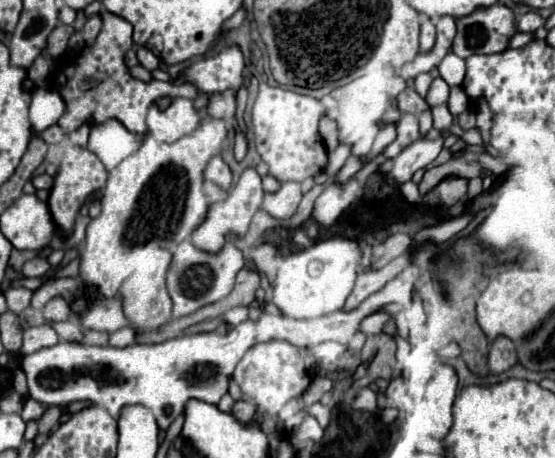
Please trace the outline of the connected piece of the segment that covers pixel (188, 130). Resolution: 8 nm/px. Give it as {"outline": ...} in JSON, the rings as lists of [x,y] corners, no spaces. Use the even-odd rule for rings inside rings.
{"outline":[[[174,98],[166,112],[158,112],[156,106],[148,110],[148,130],[160,142],[176,142],[182,136],[192,134],[202,122],[200,112],[188,98]]]}

